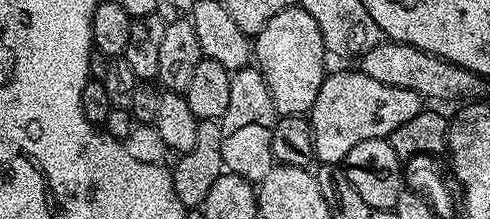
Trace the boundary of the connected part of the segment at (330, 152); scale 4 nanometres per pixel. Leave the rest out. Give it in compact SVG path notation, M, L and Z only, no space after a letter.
M360 68L326 73L319 96L315 96L315 104L307 115L313 133L313 157L326 166L344 163L347 152L351 152L359 140L388 138L399 124L407 124L422 108L420 94L391 84L379 84L379 80L371 80Z

